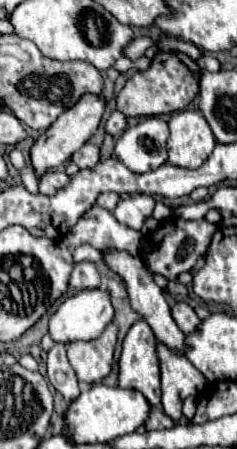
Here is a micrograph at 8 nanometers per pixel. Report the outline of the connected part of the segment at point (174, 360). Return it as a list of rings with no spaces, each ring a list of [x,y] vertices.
[[[157,343],[159,363],[161,363],[161,405],[163,413],[179,423],[183,419],[181,405],[187,395],[197,395],[207,387],[207,379],[199,375],[199,369],[193,367],[193,363],[185,355],[175,355],[169,347],[163,347],[163,343]]]

